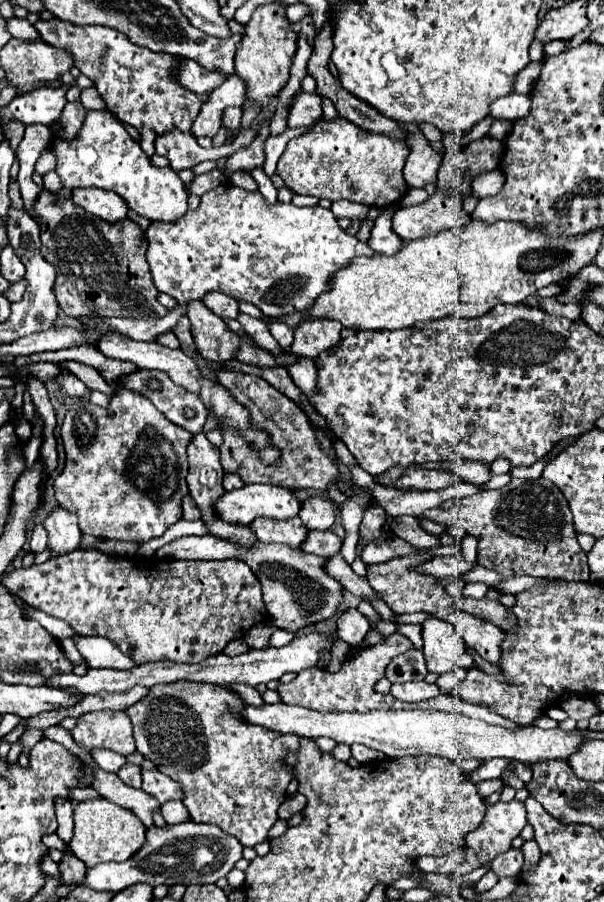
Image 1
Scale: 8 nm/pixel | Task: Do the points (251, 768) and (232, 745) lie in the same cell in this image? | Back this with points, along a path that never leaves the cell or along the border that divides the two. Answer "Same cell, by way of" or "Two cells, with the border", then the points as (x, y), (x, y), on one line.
Same cell, by way of (247, 754)

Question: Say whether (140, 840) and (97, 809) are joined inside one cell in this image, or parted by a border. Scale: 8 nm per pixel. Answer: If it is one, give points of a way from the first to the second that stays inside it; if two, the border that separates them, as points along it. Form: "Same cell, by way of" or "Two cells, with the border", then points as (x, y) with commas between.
Same cell, by way of (105, 824)

